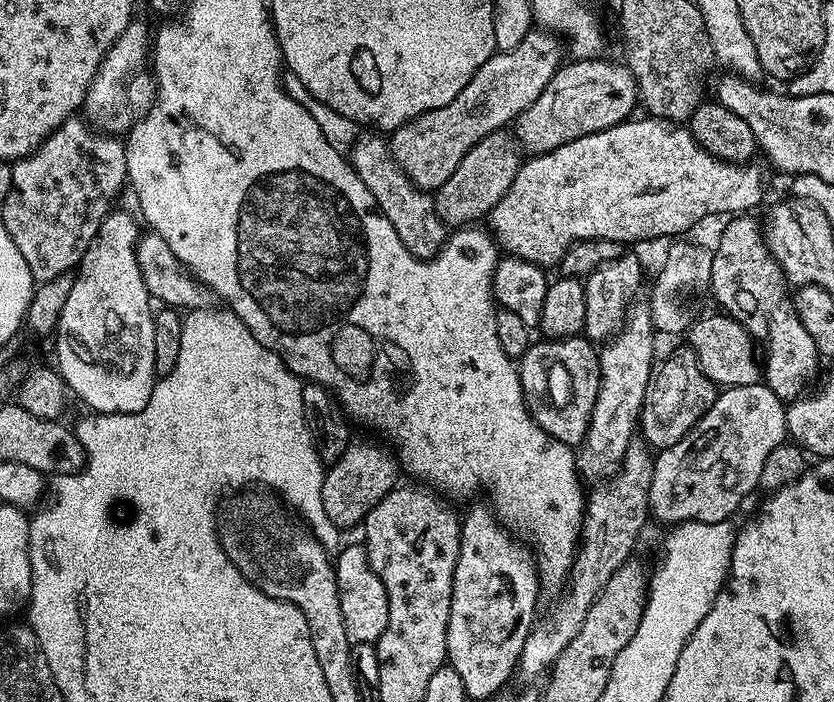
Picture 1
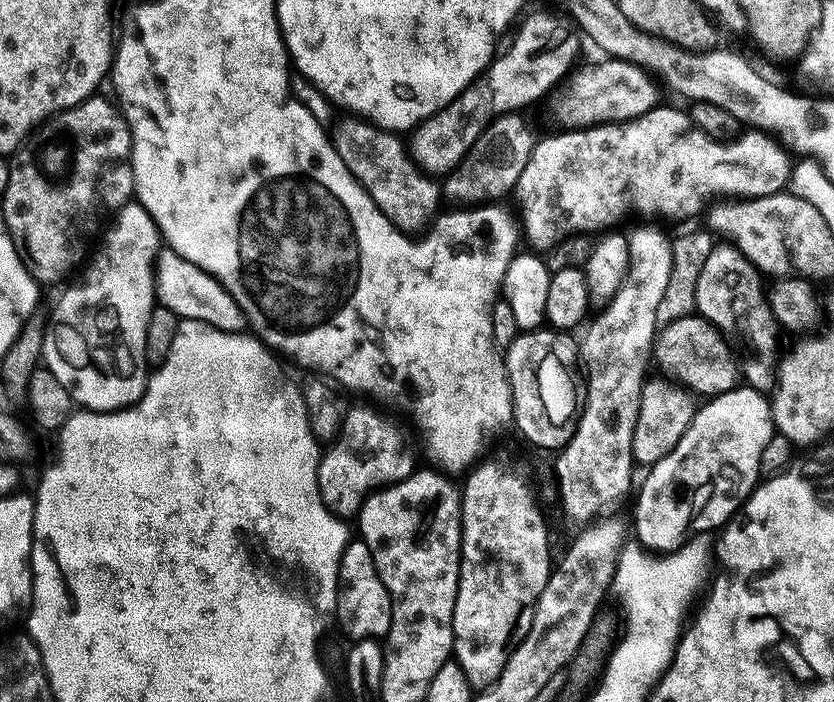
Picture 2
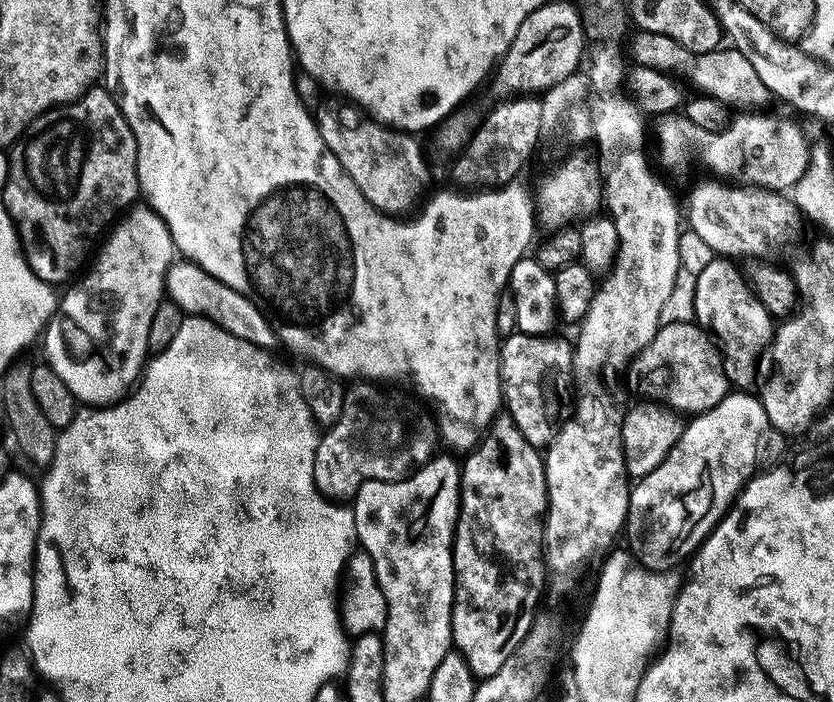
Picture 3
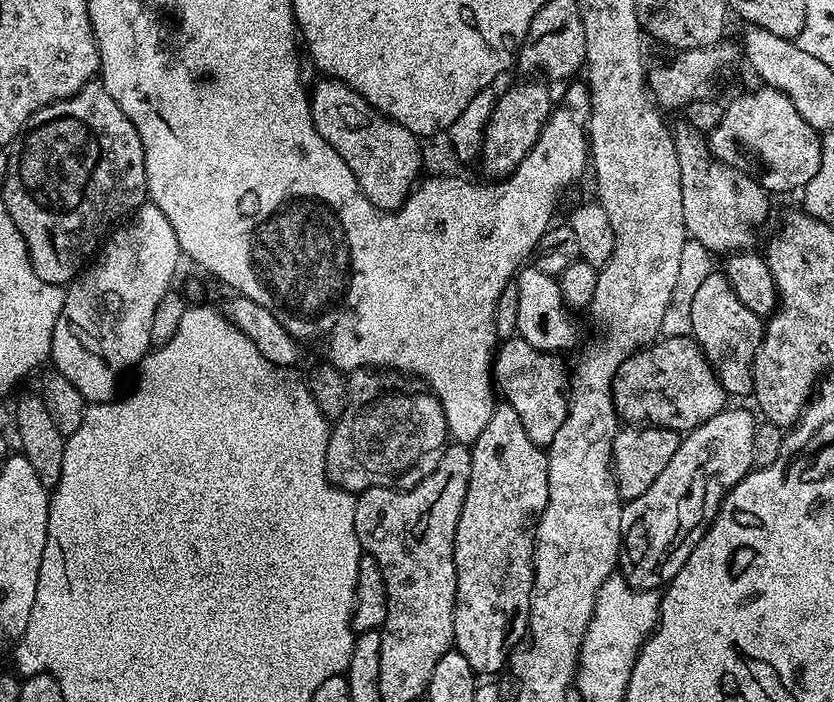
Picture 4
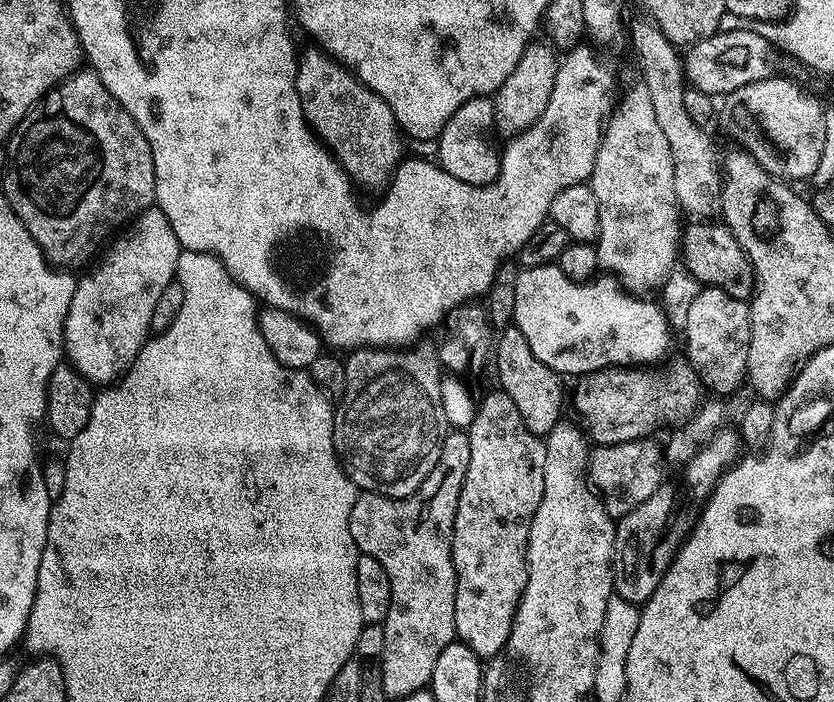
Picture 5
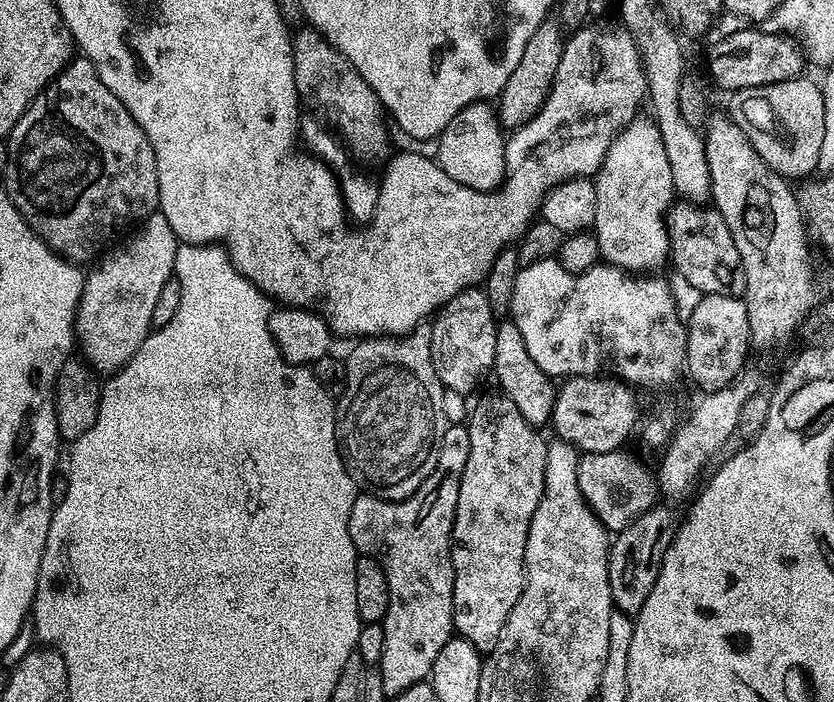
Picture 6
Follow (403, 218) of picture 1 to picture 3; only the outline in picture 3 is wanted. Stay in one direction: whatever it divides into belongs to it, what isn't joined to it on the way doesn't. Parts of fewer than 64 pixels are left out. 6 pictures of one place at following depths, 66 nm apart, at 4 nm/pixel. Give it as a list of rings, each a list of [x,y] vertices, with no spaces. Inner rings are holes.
[[[351,103],[319,117],[320,133],[329,150],[342,162],[346,174],[362,190],[364,197],[387,216],[403,217],[428,188],[428,164],[420,153],[415,135],[380,124]]]

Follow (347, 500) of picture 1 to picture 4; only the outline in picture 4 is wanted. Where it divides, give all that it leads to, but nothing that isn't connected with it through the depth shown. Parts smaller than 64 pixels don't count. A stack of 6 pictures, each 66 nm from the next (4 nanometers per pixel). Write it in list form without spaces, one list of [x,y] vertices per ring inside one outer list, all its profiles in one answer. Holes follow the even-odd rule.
[[[357,368],[348,376],[346,410],[331,425],[324,451],[324,472],[328,481],[345,492],[359,494],[367,488],[383,488],[399,472],[412,468],[432,448],[435,436],[445,435],[444,407],[423,383],[405,373],[379,368]]]

